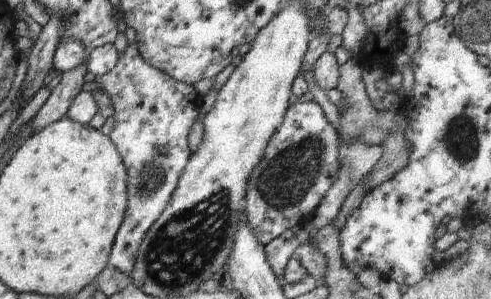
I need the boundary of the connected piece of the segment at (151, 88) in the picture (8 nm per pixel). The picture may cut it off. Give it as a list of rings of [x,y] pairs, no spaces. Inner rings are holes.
[[[136,41],[127,47],[125,53],[118,59],[115,68],[103,76],[97,76],[96,82],[99,90],[113,102],[115,114],[112,117],[115,125],[108,137],[115,145],[127,175],[127,210],[122,225],[115,235],[108,265],[129,274],[133,270],[137,253],[147,231],[167,208],[171,195],[175,192],[181,175],[187,168],[192,155],[188,145],[188,136],[193,125],[199,121],[203,97],[193,86],[176,81],[166,72],[146,63],[140,55]]]

